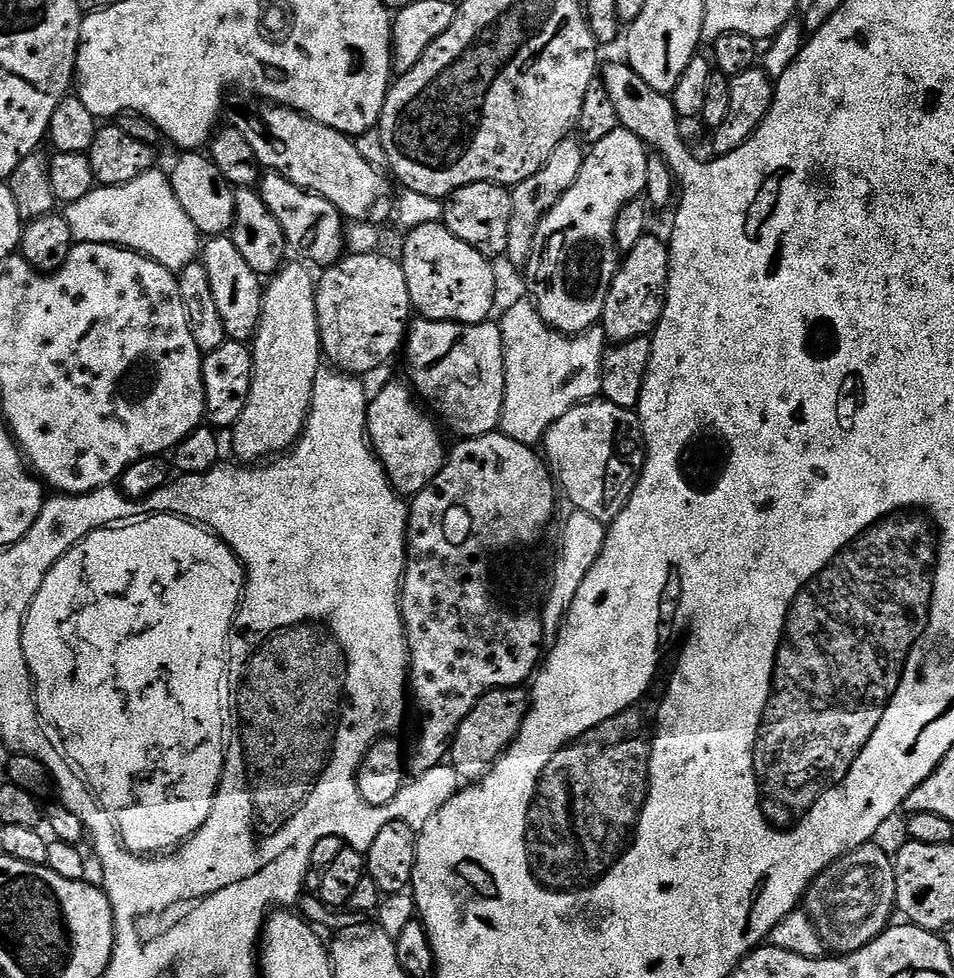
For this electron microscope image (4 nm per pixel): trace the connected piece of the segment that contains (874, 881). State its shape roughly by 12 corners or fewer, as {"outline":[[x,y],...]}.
{"outline":[[873,842],[834,862],[802,901],[833,953],[889,927],[896,865]]}

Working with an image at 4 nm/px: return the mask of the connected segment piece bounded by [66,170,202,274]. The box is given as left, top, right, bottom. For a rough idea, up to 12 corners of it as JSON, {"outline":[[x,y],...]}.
{"outline":[[153,170],[67,205],[77,244],[180,273],[200,231]]}

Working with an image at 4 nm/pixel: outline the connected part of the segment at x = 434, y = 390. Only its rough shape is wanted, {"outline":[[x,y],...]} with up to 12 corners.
{"outline":[[413,319],[415,395],[460,438],[499,429],[499,323]]}

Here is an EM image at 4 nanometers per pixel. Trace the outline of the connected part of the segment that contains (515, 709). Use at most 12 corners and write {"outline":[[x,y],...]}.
{"outline":[[523,687],[494,688],[466,714],[450,749],[461,781],[479,782],[516,741]]}

